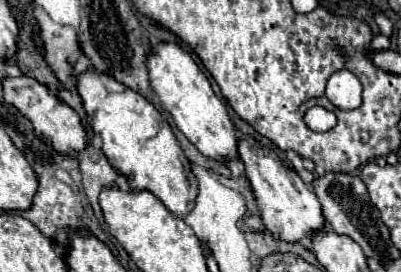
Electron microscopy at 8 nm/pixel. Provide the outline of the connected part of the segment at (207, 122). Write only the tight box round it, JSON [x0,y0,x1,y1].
[148,44,240,162]

